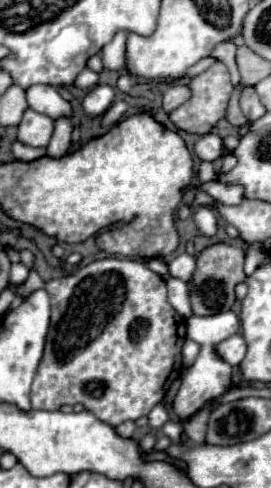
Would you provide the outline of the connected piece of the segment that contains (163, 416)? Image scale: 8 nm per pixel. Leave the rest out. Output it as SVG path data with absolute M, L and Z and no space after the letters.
M157 404L157 406L151 410L151 414L149 414L149 424L151 424L153 428L161 428L167 420L169 420L169 416L167 416L167 410L163 408L163 404Z

